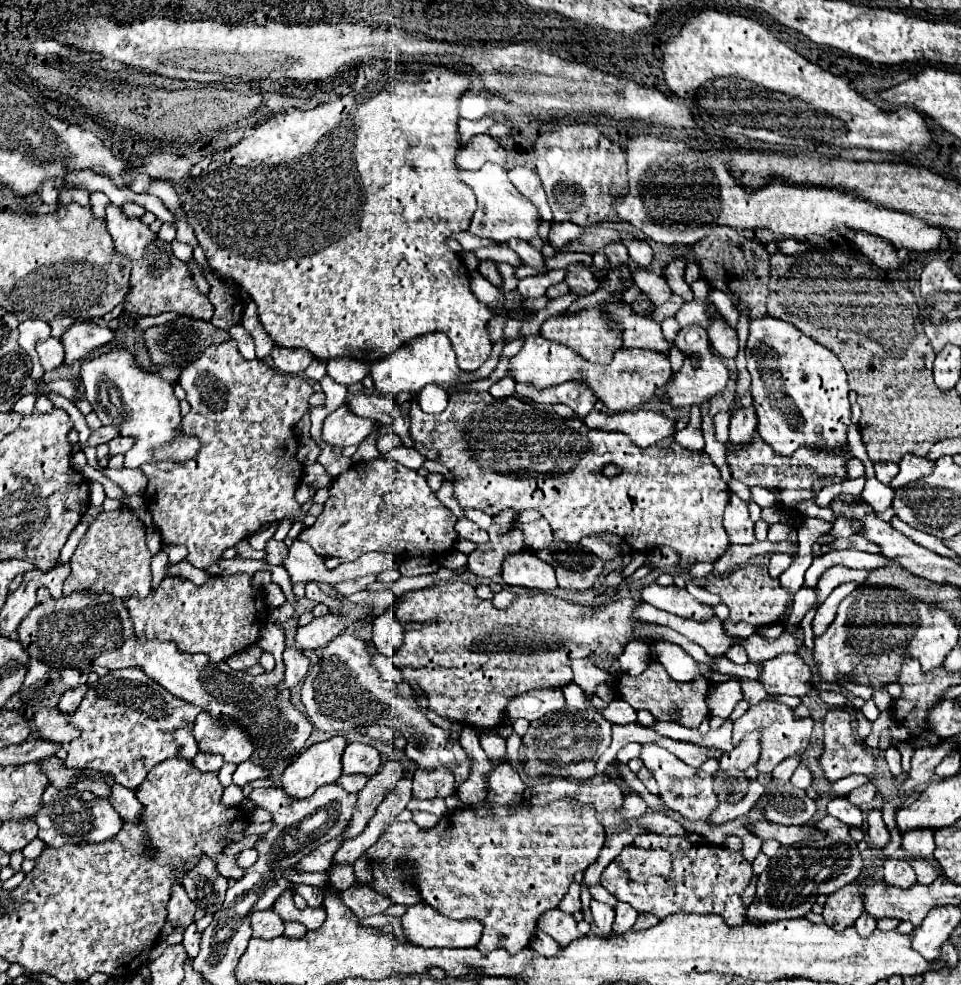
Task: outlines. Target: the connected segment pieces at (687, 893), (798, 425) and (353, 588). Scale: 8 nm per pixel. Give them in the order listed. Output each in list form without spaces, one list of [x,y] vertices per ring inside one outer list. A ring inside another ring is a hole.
[[[701,843],[693,845],[689,851],[669,853],[665,849],[645,851],[643,847],[629,845],[605,869],[605,873],[601,875],[601,885],[619,901],[629,903],[639,913],[653,913],[659,919],[665,919],[671,913],[719,913],[725,917],[725,923],[737,927],[745,923],[745,907],[741,901],[741,893],[749,887],[751,879],[753,879],[751,863],[743,857],[741,851],[733,851],[729,847]]]
[[[763,317],[749,325],[745,347],[751,373],[751,395],[757,411],[757,433],[779,455],[793,455],[799,447],[817,451],[843,451],[847,447],[847,425],[851,405],[847,399],[847,373],[839,359],[797,327]]]
[[[367,575],[367,577],[361,577],[361,579],[355,579],[355,581],[343,581],[343,583],[337,583],[335,589],[341,593],[341,595],[351,595],[351,593],[357,593],[361,589],[365,589],[367,585],[375,583],[377,581],[377,575]]]

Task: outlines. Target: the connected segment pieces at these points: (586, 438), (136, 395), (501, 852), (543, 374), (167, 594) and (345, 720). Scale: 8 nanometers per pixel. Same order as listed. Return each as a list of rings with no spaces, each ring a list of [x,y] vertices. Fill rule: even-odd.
[[[467,391],[467,393],[451,393],[449,395],[449,405],[447,409],[433,421],[435,423],[435,429],[427,431],[427,413],[421,411],[419,403],[417,403],[417,397],[411,399],[411,439],[413,439],[413,447],[427,459],[433,459],[433,461],[441,461],[441,465],[445,465],[455,481],[453,481],[453,497],[455,501],[459,503],[461,509],[481,509],[483,513],[487,515],[499,515],[503,509],[513,509],[515,513],[521,513],[521,511],[527,511],[527,509],[539,509],[539,513],[549,521],[549,525],[553,527],[553,535],[557,541],[563,541],[563,543],[579,543],[581,537],[585,535],[591,535],[591,533],[601,533],[601,531],[611,531],[611,533],[617,533],[625,543],[631,545],[631,549],[639,551],[639,553],[651,553],[659,547],[671,547],[677,557],[679,557],[679,563],[675,565],[675,569],[679,569],[681,573],[687,573],[695,563],[699,561],[705,561],[705,563],[715,563],[729,547],[729,537],[725,533],[725,527],[723,527],[723,511],[729,503],[729,487],[727,483],[721,479],[717,467],[713,465],[713,461],[709,459],[709,455],[705,451],[687,451],[683,449],[673,437],[665,437],[661,439],[659,443],[651,445],[651,447],[637,447],[625,433],[605,433],[605,431],[597,431],[597,429],[589,429],[581,419],[577,417],[569,417],[569,419],[563,419],[559,417],[557,413],[549,415],[545,411],[539,411],[535,409],[531,403],[527,401],[521,401],[517,397],[505,397],[505,399],[495,399],[491,397],[487,391]],[[607,463],[615,463],[615,465],[621,465],[621,473],[613,479],[607,479],[601,475],[601,467],[607,465]]]
[[[109,351],[99,359],[85,361],[81,367],[81,381],[85,387],[85,399],[91,403],[93,411],[101,419],[103,425],[117,427],[121,435],[129,435],[135,439],[135,445],[125,455],[125,467],[141,467],[149,461],[175,461],[187,463],[189,459],[197,457],[199,441],[193,435],[181,433],[181,413],[179,401],[173,395],[173,385],[165,383],[159,375],[147,373],[135,365],[135,359],[127,351]]]
[[[557,799],[549,805],[531,805],[523,801],[505,817],[477,815],[473,807],[453,809],[427,831],[419,829],[413,821],[393,821],[385,829],[385,835],[381,835],[381,839],[365,851],[365,857],[379,865],[395,861],[401,867],[401,877],[419,889],[423,903],[437,909],[445,917],[481,921],[483,937],[477,943],[479,951],[505,949],[515,955],[517,951],[529,947],[529,941],[537,929],[537,919],[545,911],[559,905],[561,897],[573,883],[573,875],[577,871],[585,871],[593,865],[593,861],[597,861],[603,841],[605,827],[597,823],[593,807],[585,807],[579,799]]]
[[[529,335],[521,351],[509,359],[509,371],[517,383],[529,383],[531,387],[545,389],[557,387],[567,381],[589,387],[597,399],[611,411],[633,411],[649,403],[663,399],[663,387],[671,383],[673,369],[667,355],[649,349],[619,349],[609,365],[589,363],[565,345],[553,343],[543,335]]]
[[[169,575],[157,591],[151,591],[145,599],[127,599],[125,607],[139,639],[173,641],[181,653],[205,653],[213,663],[221,663],[255,645],[259,629],[267,621],[265,595],[261,589],[251,587],[249,579],[251,575],[213,577],[197,587],[183,577]]]
[[[341,633],[321,651],[319,663],[311,667],[301,683],[301,701],[307,709],[309,721],[321,731],[347,731],[361,729],[371,723],[391,725],[409,741],[405,755],[423,769],[449,767],[453,771],[456,788],[469,775],[469,757],[461,749],[459,741],[451,743],[449,733],[433,725],[421,711],[403,705],[395,695],[395,685],[381,679],[379,671],[369,665],[369,655],[361,639]]]

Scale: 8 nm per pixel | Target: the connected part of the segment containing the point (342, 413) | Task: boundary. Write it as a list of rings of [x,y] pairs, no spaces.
[[[341,405],[331,415],[325,417],[321,437],[329,447],[343,449],[347,445],[359,445],[373,431],[373,427],[375,427],[373,419],[357,417],[349,411],[347,405]]]

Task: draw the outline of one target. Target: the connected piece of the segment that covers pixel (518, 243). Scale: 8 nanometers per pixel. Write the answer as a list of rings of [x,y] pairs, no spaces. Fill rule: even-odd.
[[[509,239],[507,245],[521,257],[523,265],[529,265],[533,267],[537,273],[547,273],[547,267],[545,267],[545,259],[541,255],[541,251],[537,251],[535,247],[531,247],[527,241],[521,241],[521,239]]]

